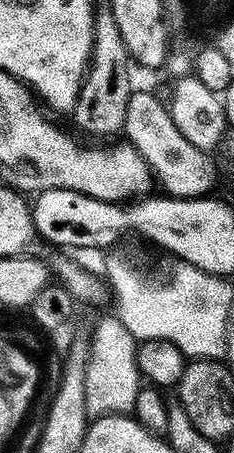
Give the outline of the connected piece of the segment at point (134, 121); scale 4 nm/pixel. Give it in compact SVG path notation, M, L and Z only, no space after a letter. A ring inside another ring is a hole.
M135 89L131 91L128 107L125 110L123 137L127 143L144 158L151 171L151 177L163 187L165 195L178 199L194 199L209 195L214 184L214 174L205 158L205 151L192 145L177 130L172 122L167 105L150 92Z

